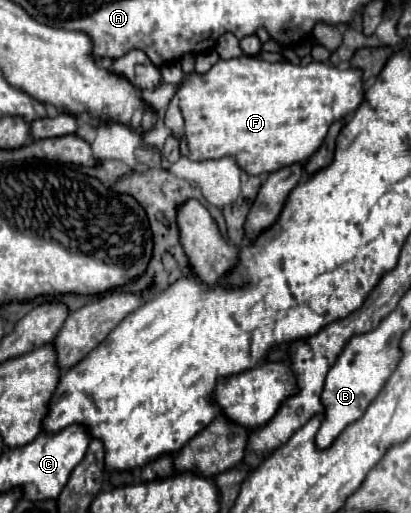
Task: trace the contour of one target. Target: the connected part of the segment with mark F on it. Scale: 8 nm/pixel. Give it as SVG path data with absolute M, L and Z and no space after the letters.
M237 56L233 60L219 60L207 74L197 74L191 72L183 78L181 88L177 90L177 94L173 96L167 112L165 112L165 126L173 132L173 136L179 140L179 150L183 156L187 156L189 160L209 160L209 158L223 158L223 156L235 156L237 162L241 164L241 168L249 174L263 174L263 172L275 172L283 166L291 166L295 162L303 162L307 158L311 158L315 154L315 150L323 144L325 134L329 130L329 126L335 120L345 118L351 110L355 110L359 104L363 102L363 92L361 92L361 70L357 68L349 68L349 70L339 70L335 66L329 66L325 62L311 62L307 66L295 66L291 62L267 62L267 60L259 60L259 58L251 58L251 56Z

